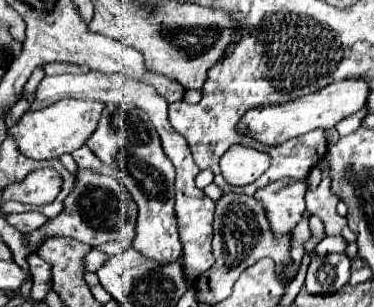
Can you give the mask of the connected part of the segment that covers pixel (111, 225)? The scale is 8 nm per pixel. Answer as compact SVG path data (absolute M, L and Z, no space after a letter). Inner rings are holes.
M80 170L76 176L74 192L64 200L64 210L60 216L52 218L40 230L26 234L30 250L38 250L44 236L70 236L84 244L104 244L112 240L134 240L136 236L136 218L138 208L128 190L120 186L112 176L94 174L90 170Z

